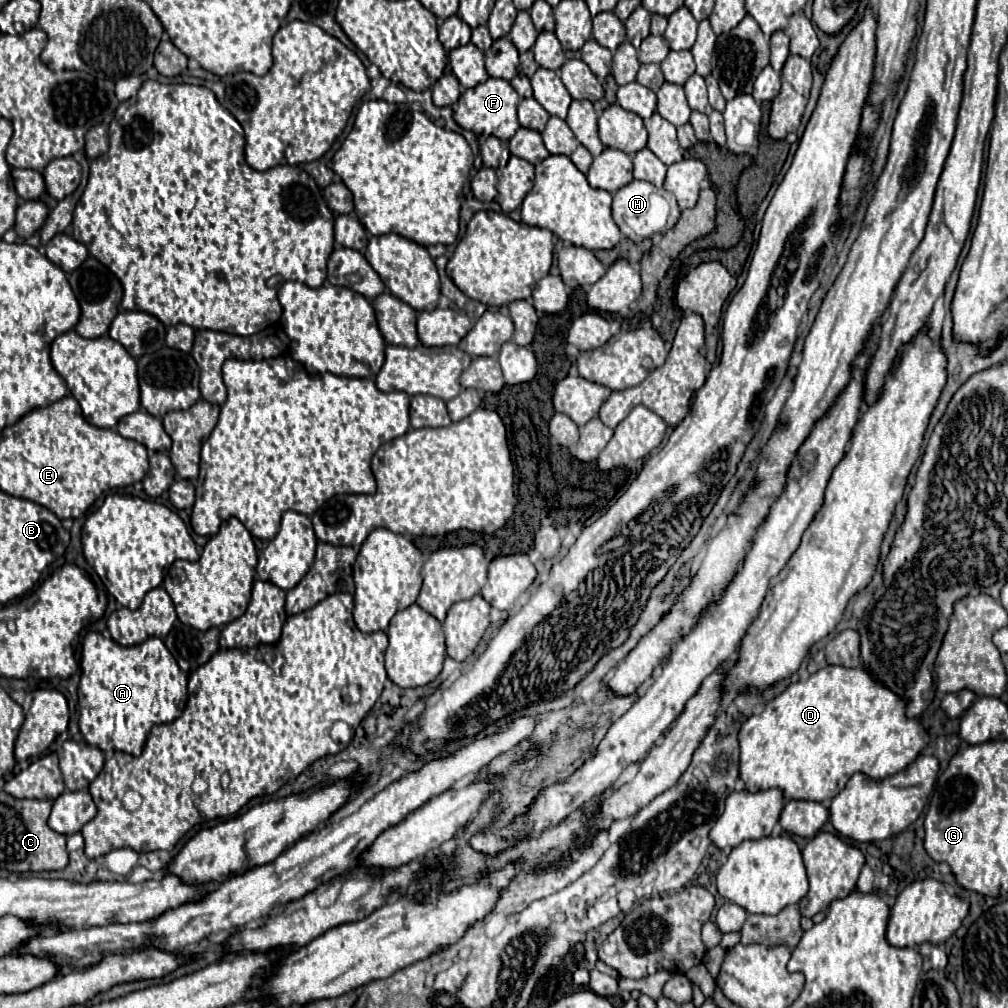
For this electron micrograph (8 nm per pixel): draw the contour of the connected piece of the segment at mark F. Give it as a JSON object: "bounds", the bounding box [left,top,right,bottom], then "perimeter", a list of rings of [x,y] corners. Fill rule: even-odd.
{"bounds":[454,78,520,140],"perimeter":[[[488,78],[486,82],[468,88],[460,100],[454,106],[454,120],[464,128],[472,130],[476,136],[496,136],[500,140],[510,140],[514,132],[520,128],[516,106],[520,102],[520,96],[516,96],[516,90],[510,86],[508,80],[500,78]]]}

